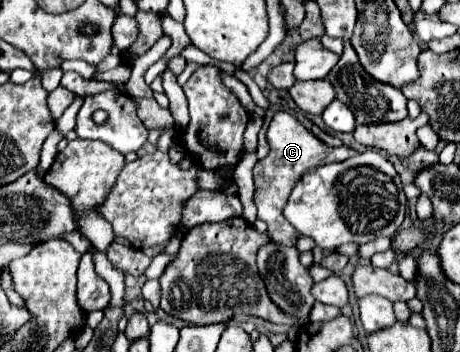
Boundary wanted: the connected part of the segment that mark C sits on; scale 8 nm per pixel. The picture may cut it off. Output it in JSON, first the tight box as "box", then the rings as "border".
{"box":[253,112,357,246],"border":[[[277,112],[269,132],[267,132],[267,140],[271,146],[269,156],[265,156],[263,160],[257,162],[257,166],[253,168],[255,174],[255,206],[257,206],[257,218],[267,222],[269,230],[267,234],[271,236],[273,242],[283,244],[283,246],[295,246],[295,242],[301,238],[299,232],[295,232],[295,228],[285,220],[283,216],[283,208],[287,204],[287,198],[291,194],[291,190],[295,188],[297,180],[301,180],[301,176],[309,170],[309,168],[317,168],[321,164],[329,164],[329,162],[343,162],[351,156],[357,156],[357,150],[349,148],[349,146],[339,146],[339,148],[331,148],[327,144],[321,144],[321,140],[317,140],[307,128],[303,128],[291,114],[287,112]]]}

